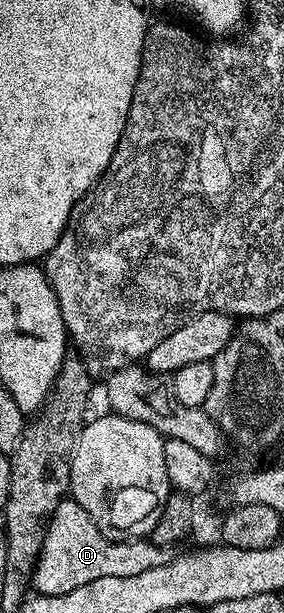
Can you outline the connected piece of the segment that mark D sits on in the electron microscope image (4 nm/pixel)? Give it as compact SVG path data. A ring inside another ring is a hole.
M72 498L61 500L46 525L46 537L34 563L32 588L37 595L64 595L93 582L96 578L132 577L144 570L156 570L172 559L171 553L153 539L109 540L88 518L88 510Z

